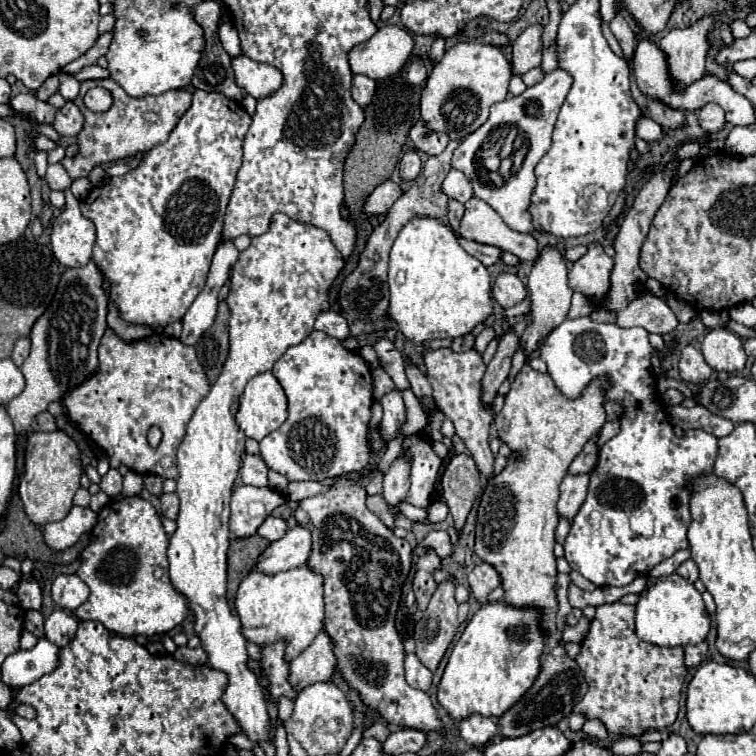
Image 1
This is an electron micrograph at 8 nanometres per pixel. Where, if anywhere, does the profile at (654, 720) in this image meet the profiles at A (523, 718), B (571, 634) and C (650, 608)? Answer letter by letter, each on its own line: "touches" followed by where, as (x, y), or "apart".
A: touches (583, 676)
B: touches (586, 632)
C: touches (647, 641)

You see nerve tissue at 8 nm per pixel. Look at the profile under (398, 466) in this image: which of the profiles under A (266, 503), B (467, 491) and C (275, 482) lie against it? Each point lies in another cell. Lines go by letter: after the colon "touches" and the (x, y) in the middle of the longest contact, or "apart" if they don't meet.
A: apart
B: apart
C: apart

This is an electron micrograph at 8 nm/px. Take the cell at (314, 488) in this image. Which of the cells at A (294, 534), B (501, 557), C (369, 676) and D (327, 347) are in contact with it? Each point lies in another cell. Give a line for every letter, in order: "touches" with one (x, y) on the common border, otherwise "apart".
A: apart
B: apart
C: touches (314, 495)
D: touches (310, 480)

